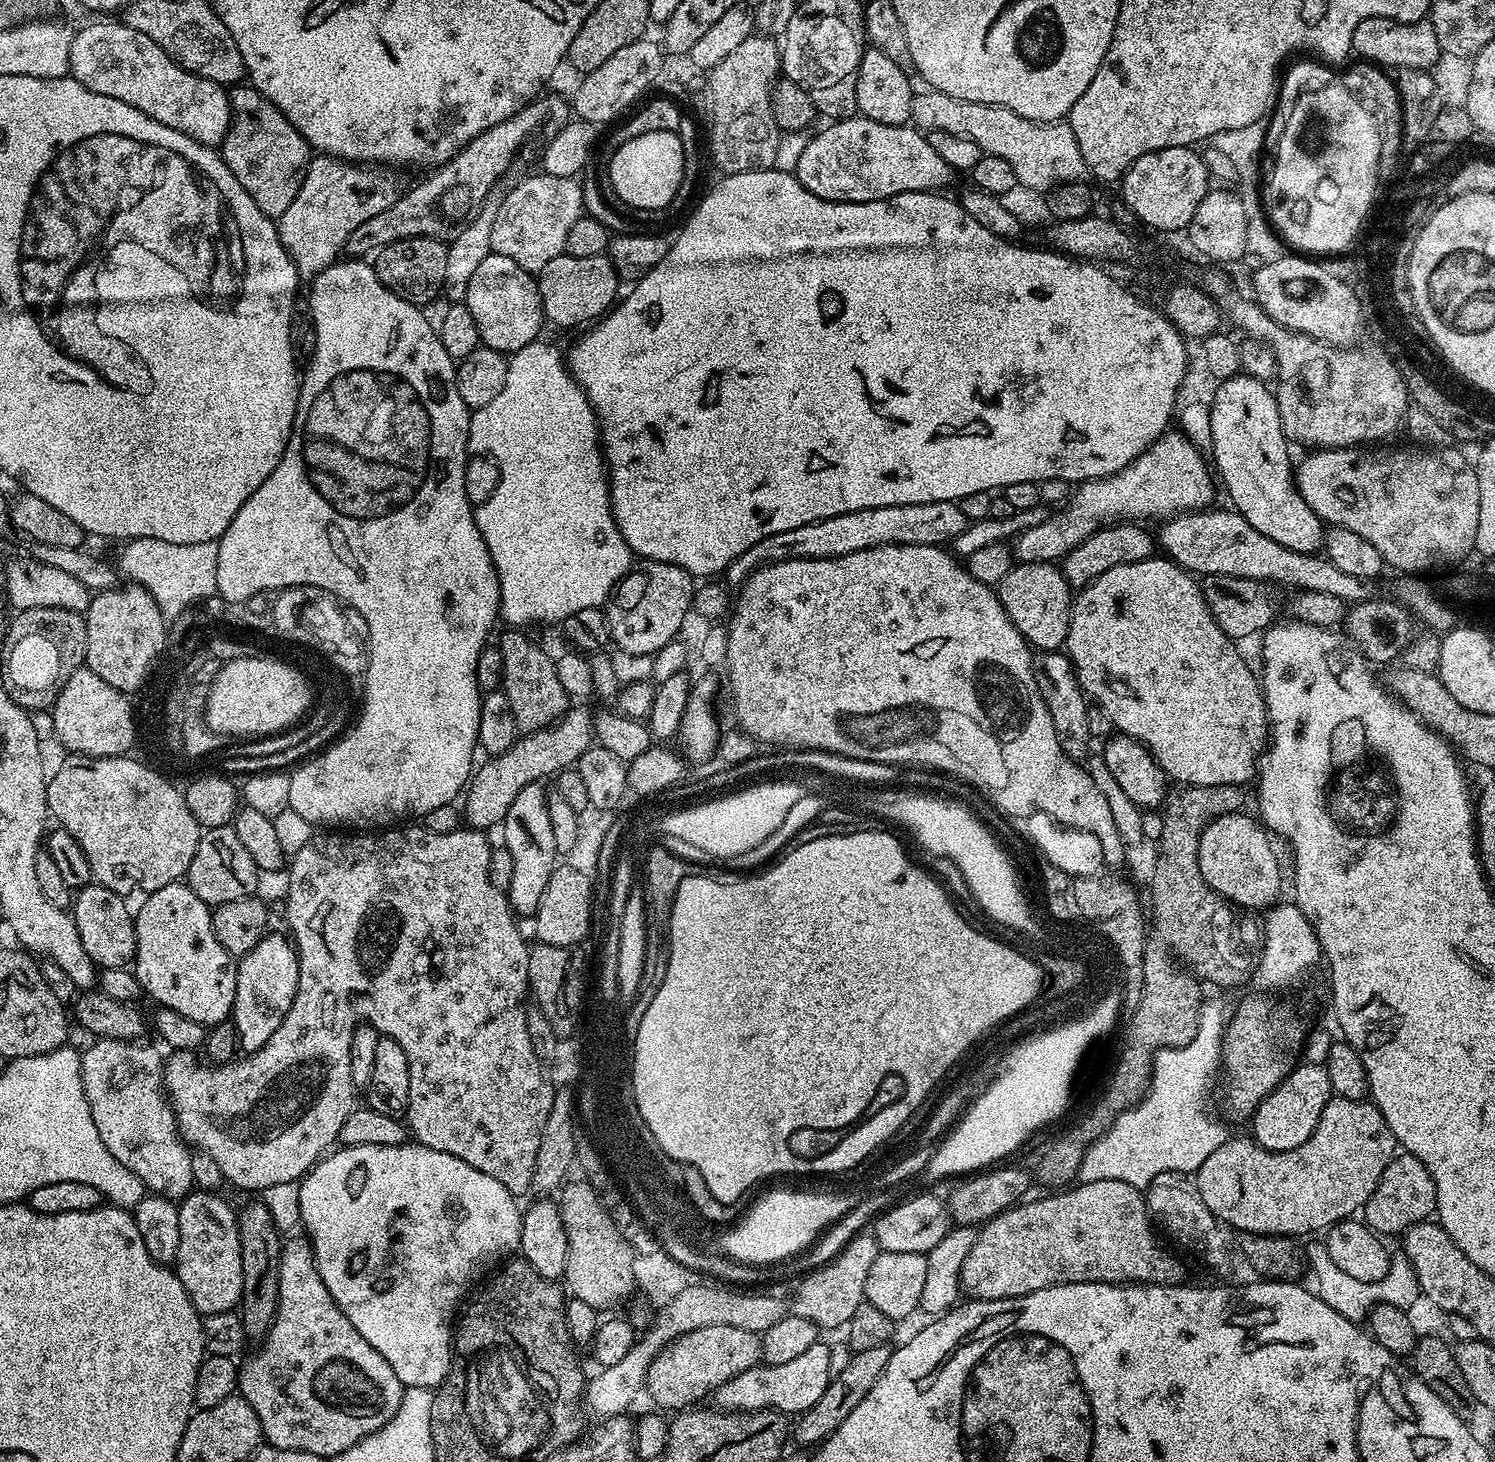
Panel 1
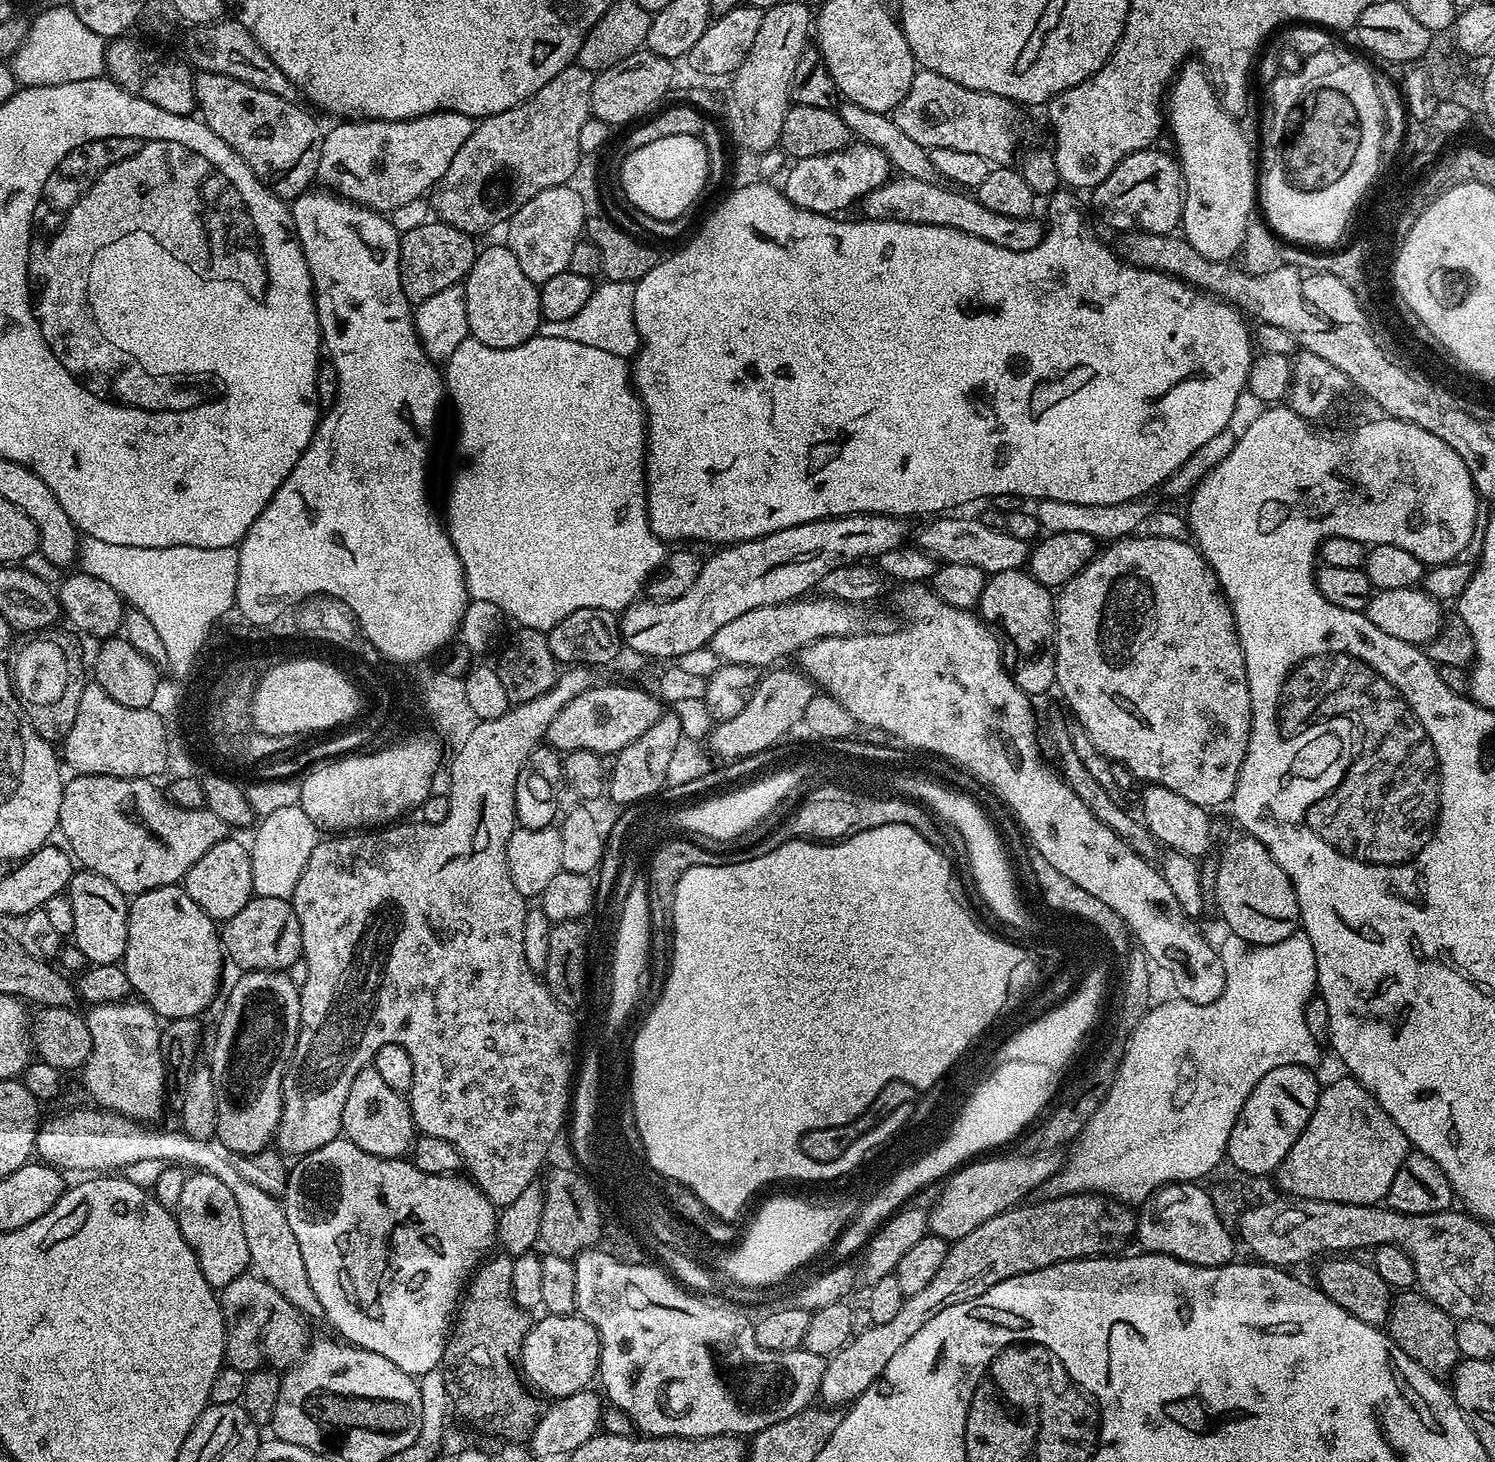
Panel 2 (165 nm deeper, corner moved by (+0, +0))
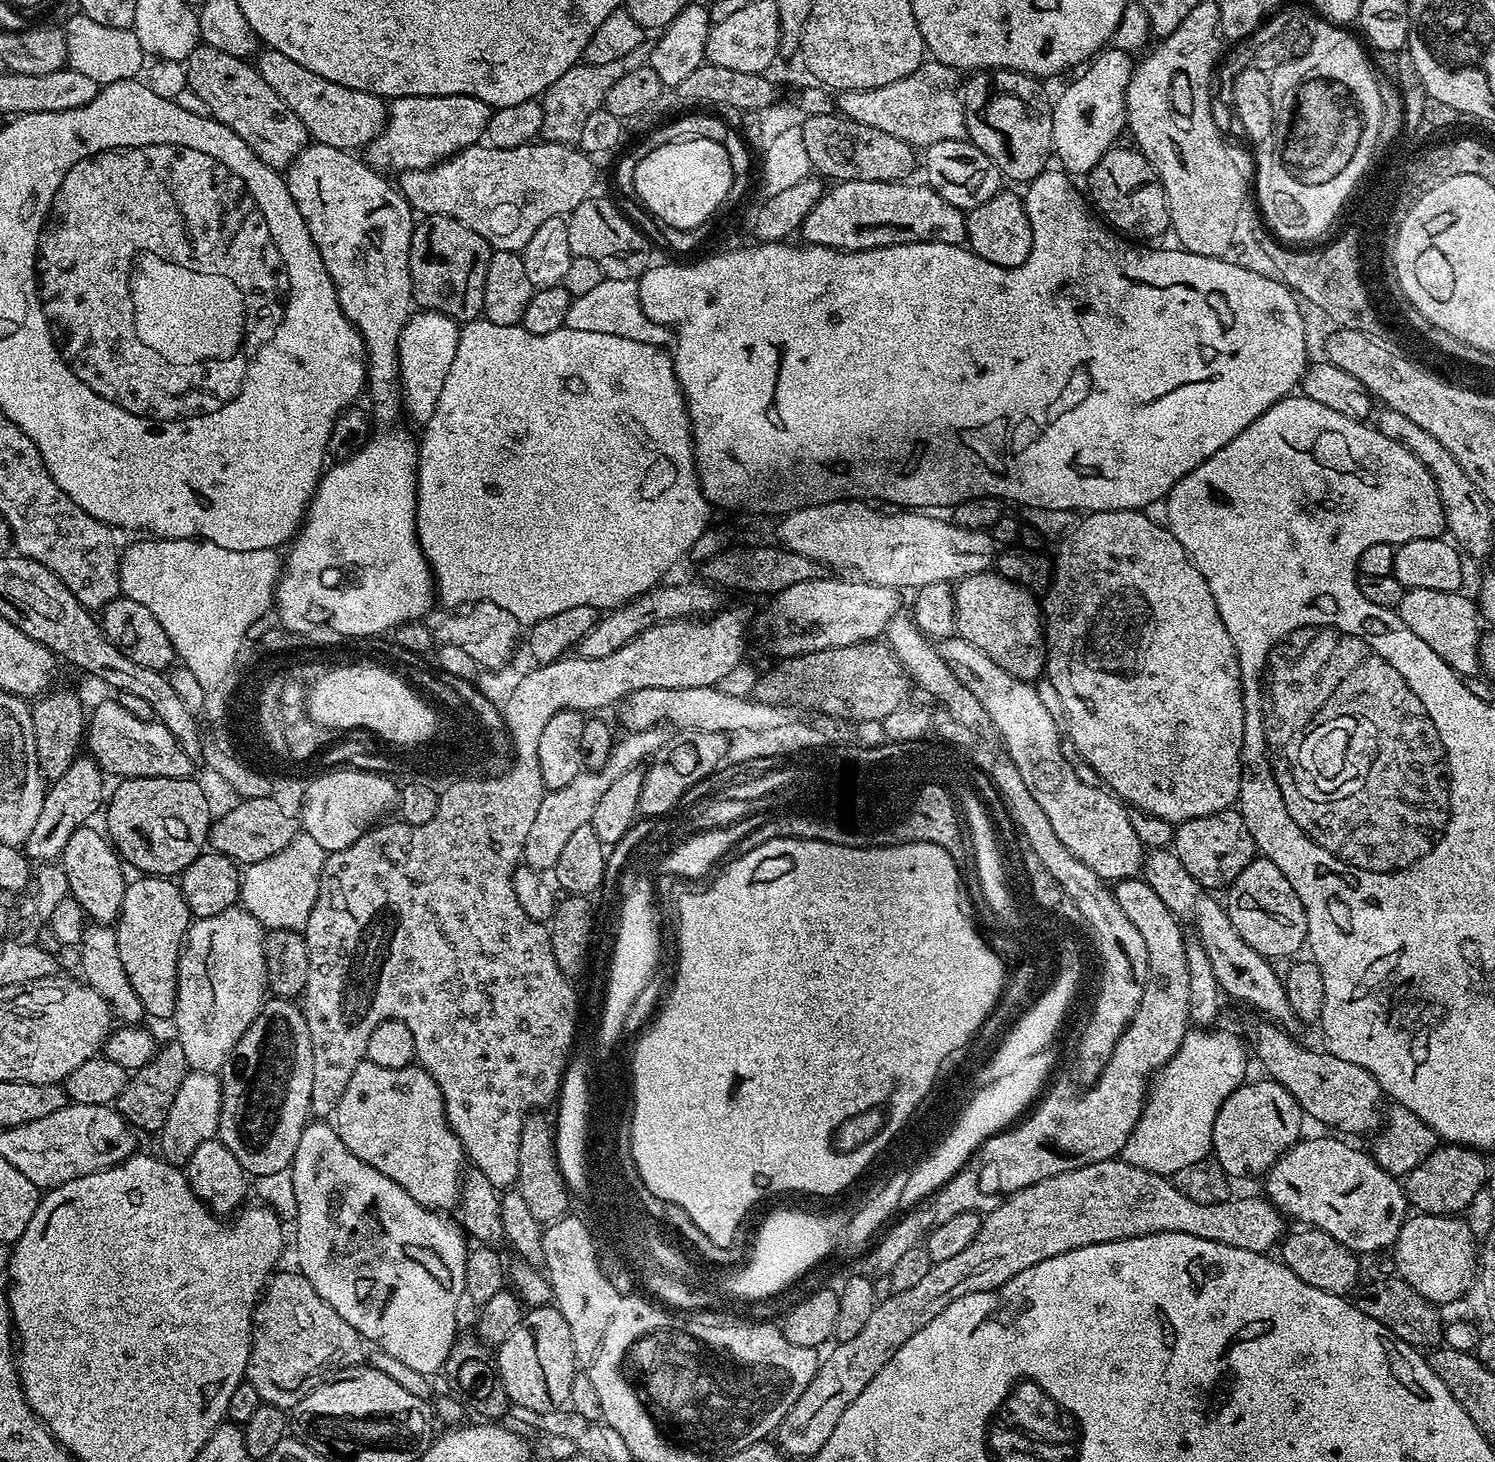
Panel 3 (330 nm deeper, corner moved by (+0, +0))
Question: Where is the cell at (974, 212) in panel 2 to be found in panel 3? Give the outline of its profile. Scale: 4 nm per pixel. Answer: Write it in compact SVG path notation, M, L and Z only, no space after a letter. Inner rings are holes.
M842 180L825 191L810 214L806 214L802 236L809 244L837 248L843 252L870 250L914 242L946 242L963 245L966 234L965 213L927 183L858 182Z

